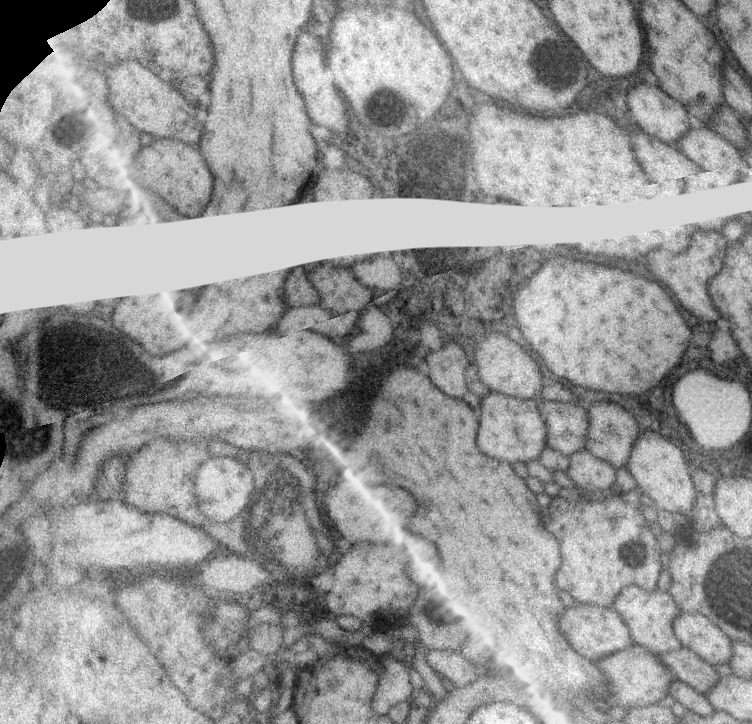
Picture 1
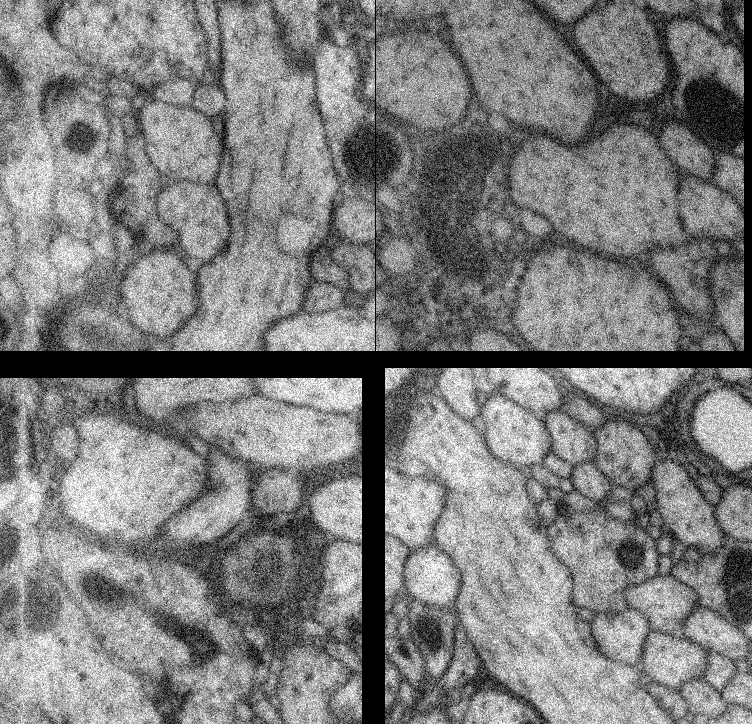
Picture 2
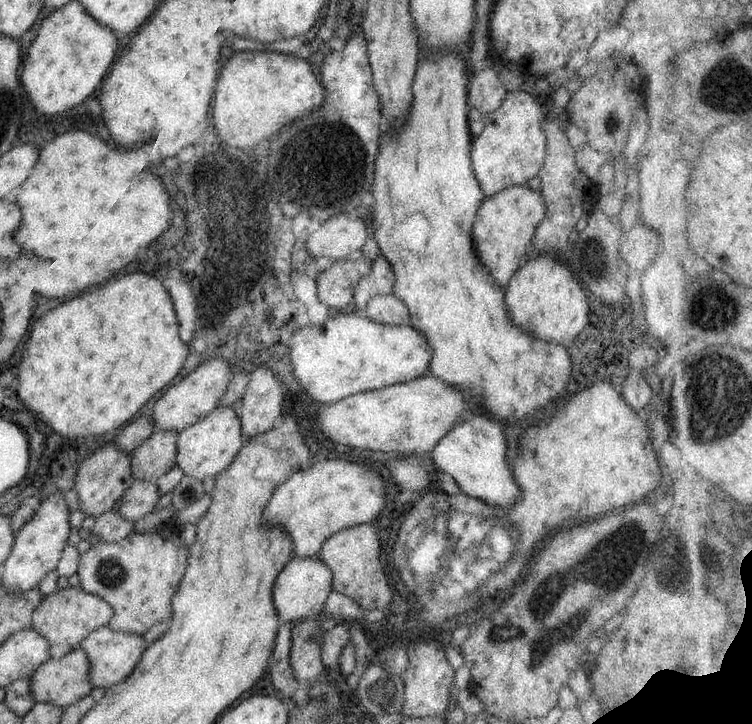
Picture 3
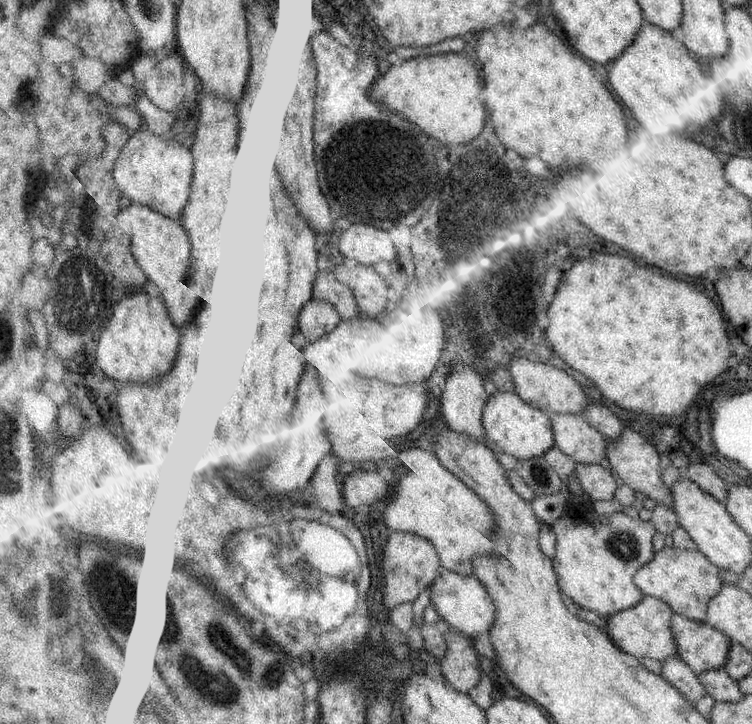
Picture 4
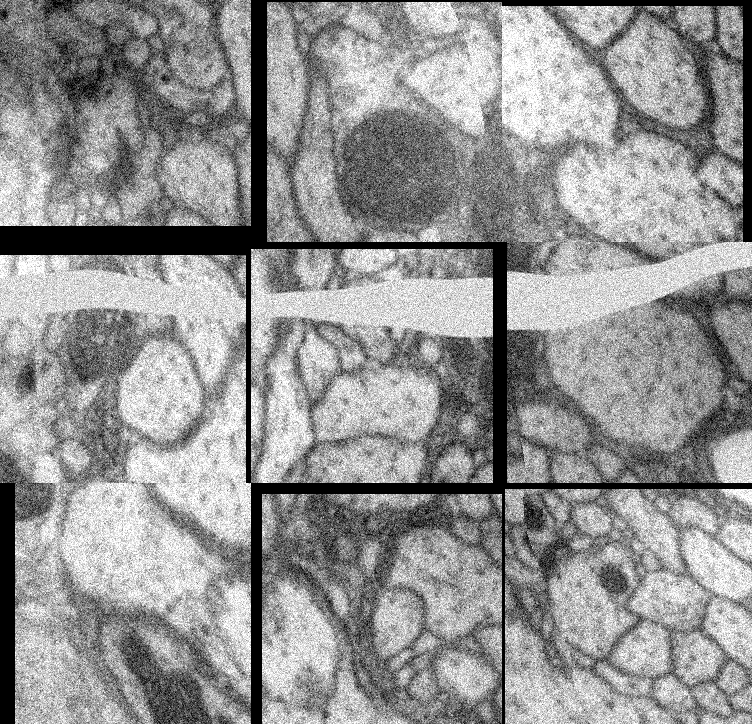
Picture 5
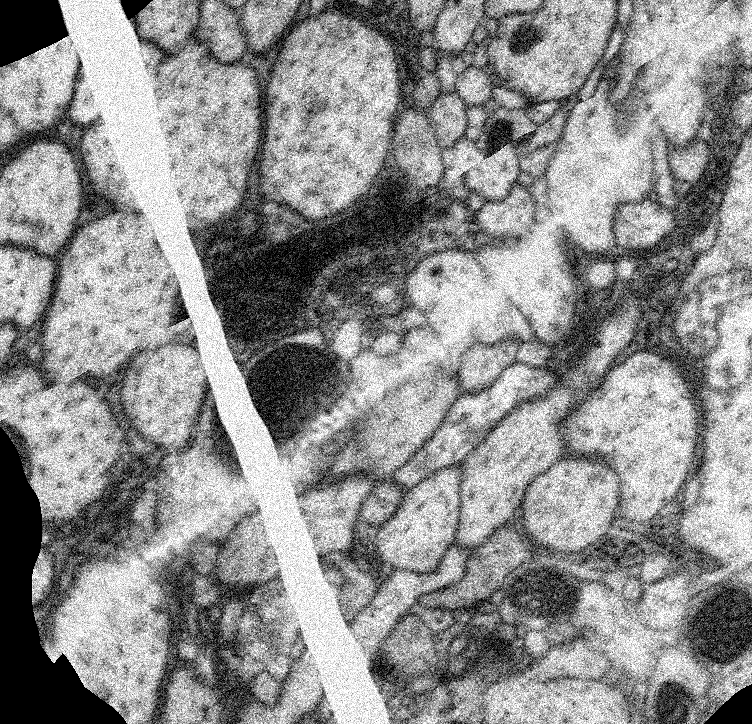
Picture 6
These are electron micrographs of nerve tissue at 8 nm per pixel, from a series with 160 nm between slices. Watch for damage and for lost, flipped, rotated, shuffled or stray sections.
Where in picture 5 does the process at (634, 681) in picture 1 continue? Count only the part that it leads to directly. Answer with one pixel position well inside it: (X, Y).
(698, 659)

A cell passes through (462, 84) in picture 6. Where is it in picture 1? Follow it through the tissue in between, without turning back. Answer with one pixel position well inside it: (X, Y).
(587, 471)

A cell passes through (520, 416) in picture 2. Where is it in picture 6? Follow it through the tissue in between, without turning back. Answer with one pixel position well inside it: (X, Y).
(492, 164)

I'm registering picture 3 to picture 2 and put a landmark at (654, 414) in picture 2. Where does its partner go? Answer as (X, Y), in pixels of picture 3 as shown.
(70, 431)

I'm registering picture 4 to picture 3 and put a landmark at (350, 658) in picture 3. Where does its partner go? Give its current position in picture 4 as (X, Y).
(417, 663)

